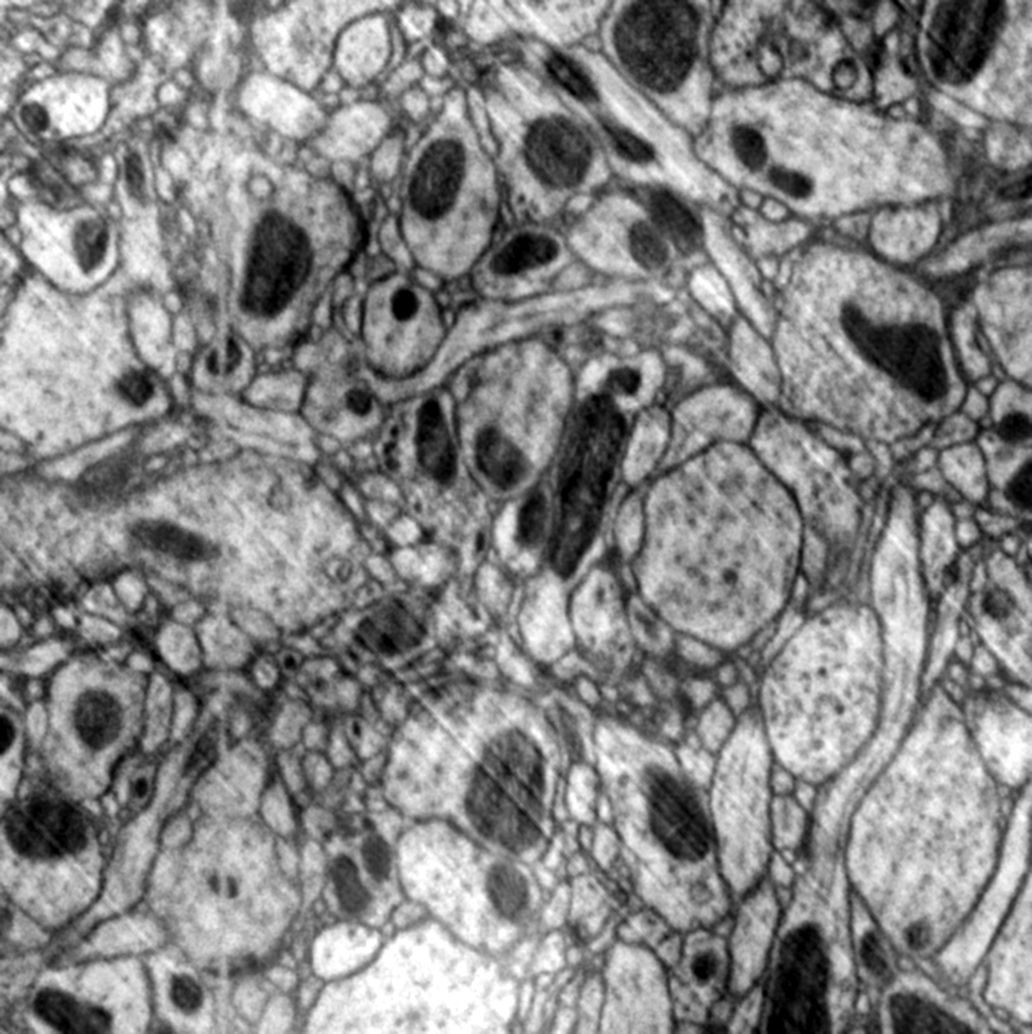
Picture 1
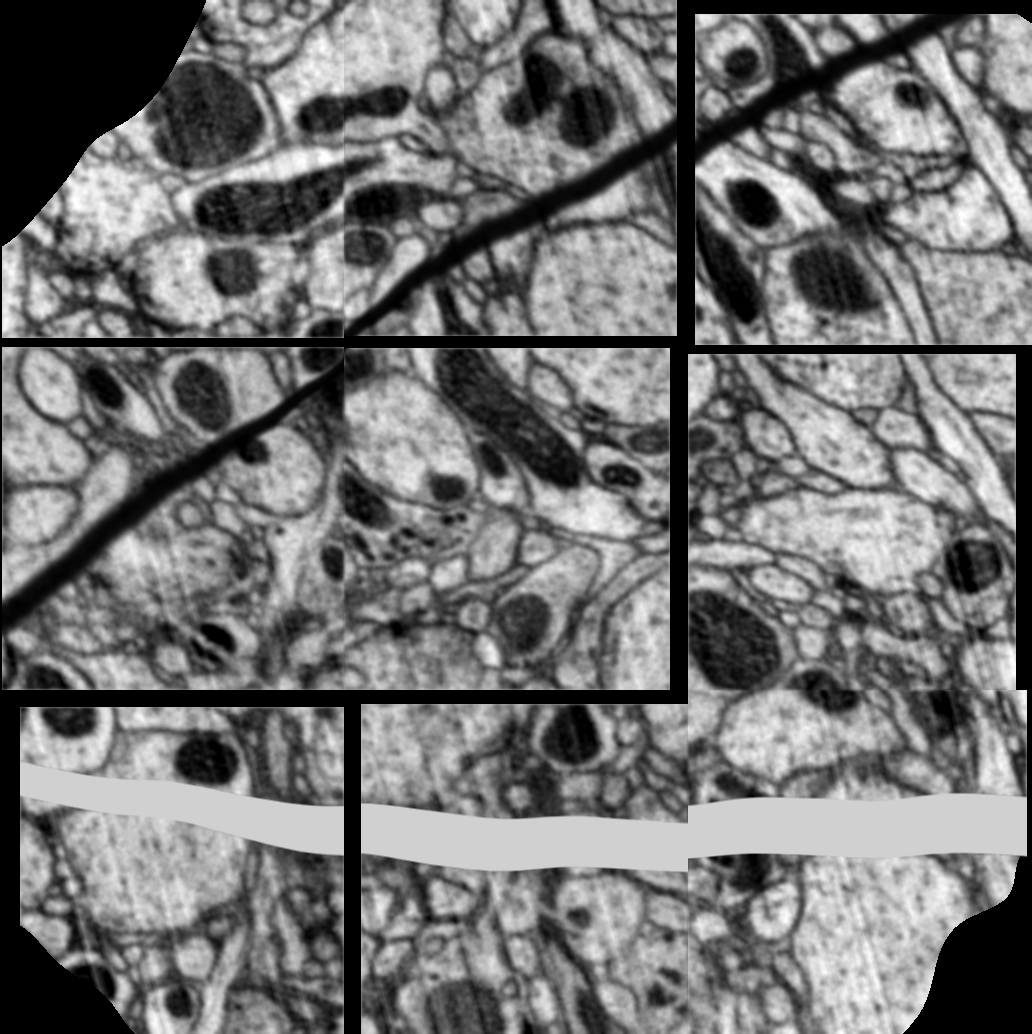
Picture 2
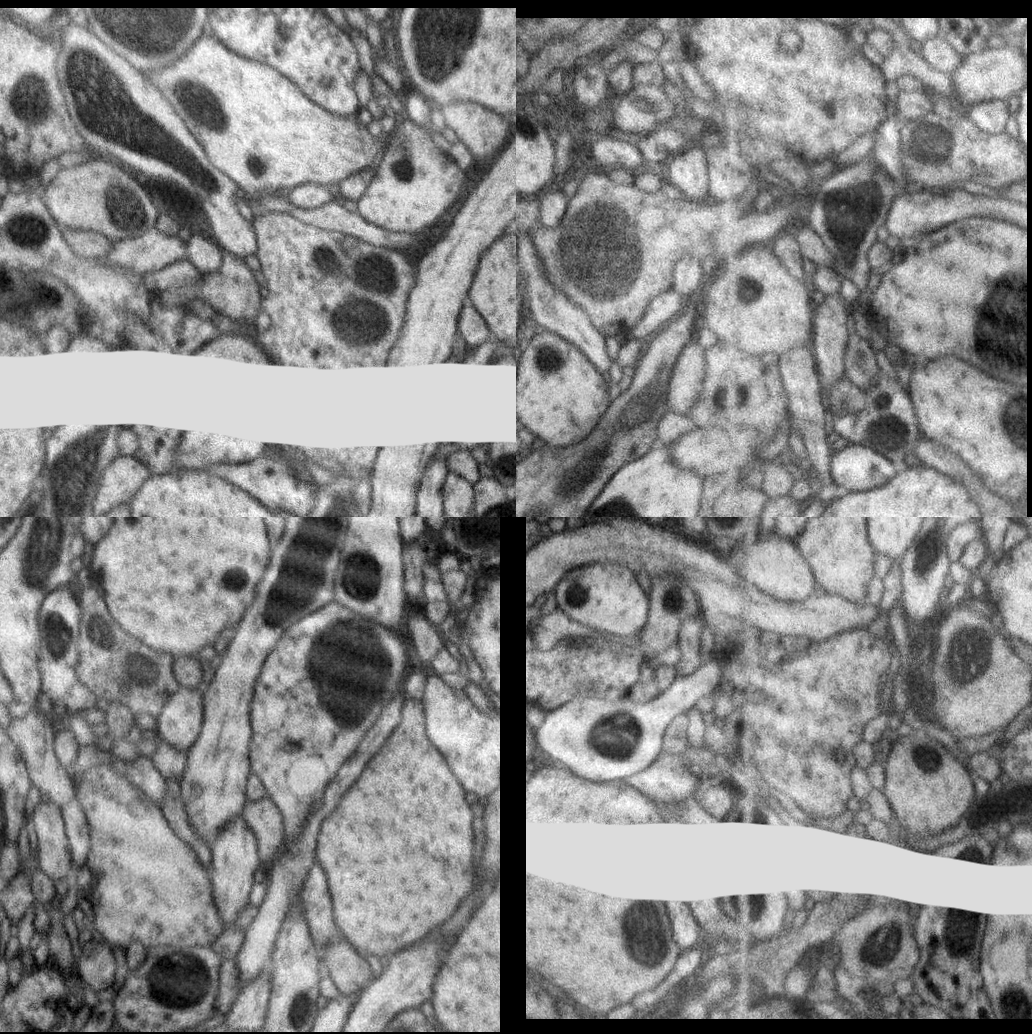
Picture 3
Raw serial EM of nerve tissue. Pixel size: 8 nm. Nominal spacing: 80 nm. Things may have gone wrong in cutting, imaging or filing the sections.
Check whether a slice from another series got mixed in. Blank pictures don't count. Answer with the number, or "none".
none

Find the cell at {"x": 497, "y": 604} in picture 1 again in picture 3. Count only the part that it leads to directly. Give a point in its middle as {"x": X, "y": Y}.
{"x": 992, "y": 117}

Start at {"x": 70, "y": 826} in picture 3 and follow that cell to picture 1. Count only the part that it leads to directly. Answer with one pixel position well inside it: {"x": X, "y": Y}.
{"x": 606, "y": 848}

